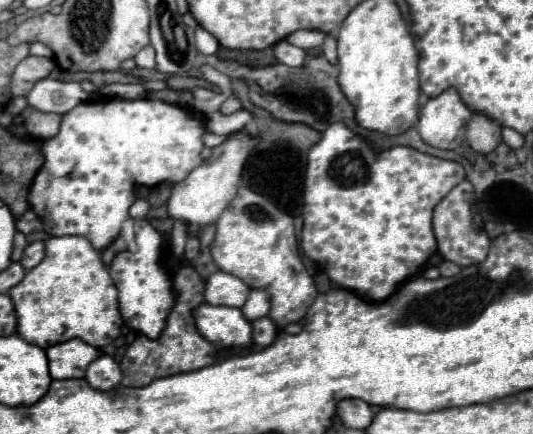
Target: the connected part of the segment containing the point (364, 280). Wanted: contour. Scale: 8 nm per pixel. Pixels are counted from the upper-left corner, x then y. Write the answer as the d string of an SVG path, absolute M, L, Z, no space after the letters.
M341 122L329 126L321 140L309 150L303 194L303 232L300 249L303 256L317 262L339 288L351 290L369 302L383 302L399 284L415 276L419 268L435 254L437 240L431 226L433 208L449 194L453 186L465 180L459 162L439 160L407 146L395 146L385 152L373 152L371 146Z

